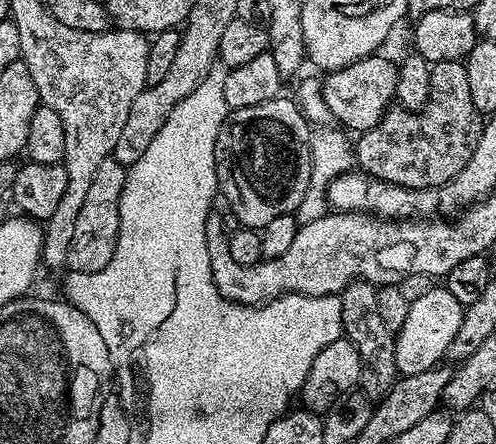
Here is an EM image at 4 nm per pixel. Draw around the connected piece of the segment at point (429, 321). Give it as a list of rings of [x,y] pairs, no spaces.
[[[440,284],[425,294],[413,297],[408,303],[406,324],[402,324],[396,335],[396,368],[401,375],[426,372],[431,366],[441,365],[445,361],[450,344],[458,333],[458,324],[462,324],[464,307],[450,296],[450,292]]]

